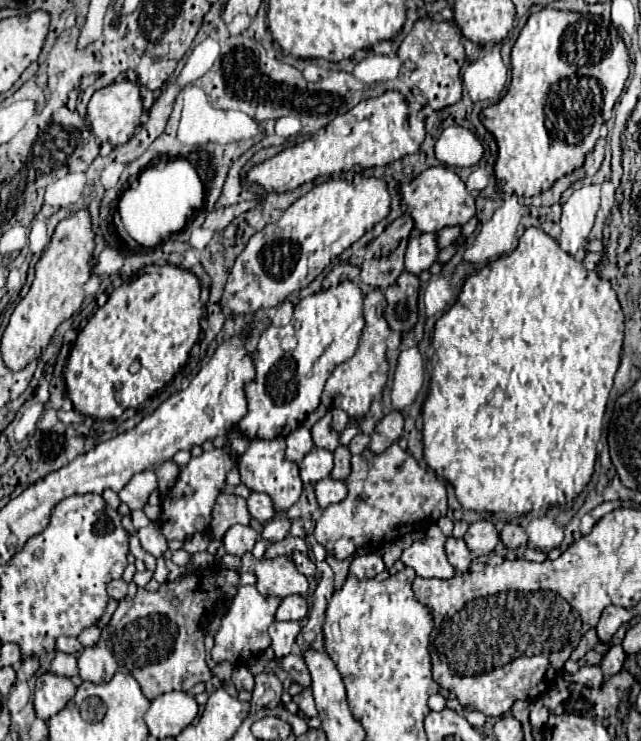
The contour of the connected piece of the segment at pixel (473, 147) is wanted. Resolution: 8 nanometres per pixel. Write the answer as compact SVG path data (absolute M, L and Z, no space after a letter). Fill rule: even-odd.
M447 127L435 143L437 159L447 167L473 167L481 161L485 149L479 139L465 127Z

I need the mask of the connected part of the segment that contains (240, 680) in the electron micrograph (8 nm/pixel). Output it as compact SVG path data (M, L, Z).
M235 667L233 671L233 683L239 689L247 689L253 691L253 675L247 671L247 667Z

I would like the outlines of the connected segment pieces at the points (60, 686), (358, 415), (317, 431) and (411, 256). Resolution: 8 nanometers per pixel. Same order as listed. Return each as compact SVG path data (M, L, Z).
M53 673L41 675L37 679L37 687L33 693L33 705L37 717L49 721L53 715L57 715L57 711L65 707L65 703L69 703L69 699L73 699L73 695L75 687L69 677L59 677Z
M375 289L373 293L369 293L365 297L365 303L363 303L363 315L365 315L365 327L363 327L363 333L361 333L361 341L359 341L359 349L355 351L355 355L337 365L327 383L325 383L325 389L323 389L323 397L321 397L321 403L329 409L343 409L349 419L355 419L357 423L363 421L365 413L369 411L369 405L375 397L381 397L381 391L387 383L387 371L389 371L389 363L387 363L387 335L391 333L389 327L387 327L387 321L383 317L383 311L385 311L387 303L385 303L385 297L383 297L383 291Z
M327 413L313 429L311 429L315 447L335 451L339 447L339 435L331 429L331 413Z
M423 233L419 237L413 237L409 239L405 253L405 271L419 275L421 271L427 271L437 261L437 255L439 249L433 233Z

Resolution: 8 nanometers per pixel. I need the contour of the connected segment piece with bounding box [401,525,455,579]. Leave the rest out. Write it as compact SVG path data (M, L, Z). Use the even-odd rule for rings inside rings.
M431 525L425 539L415 541L411 547L407 547L401 555L401 561L407 567L413 567L419 577L425 579L451 579L453 577L453 567L447 561L445 549L445 535L437 525Z

